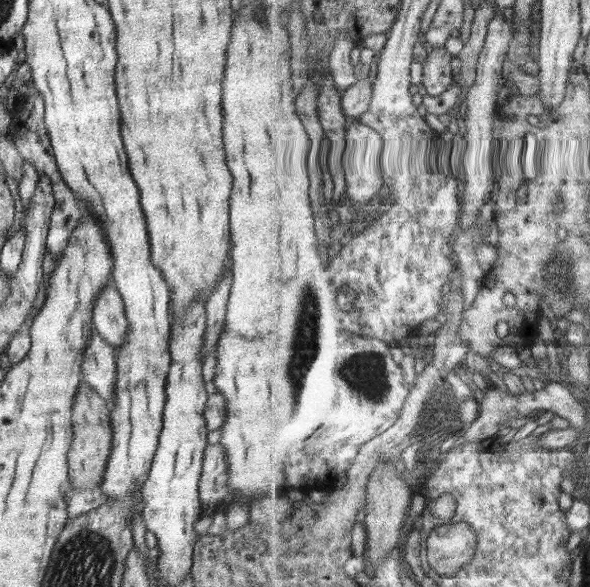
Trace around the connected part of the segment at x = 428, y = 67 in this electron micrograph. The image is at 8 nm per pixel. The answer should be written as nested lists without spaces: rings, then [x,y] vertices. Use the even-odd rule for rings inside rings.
[[[444,47],[433,48],[424,65],[425,86],[427,91],[433,95],[443,95],[453,86],[453,62],[457,57]]]

